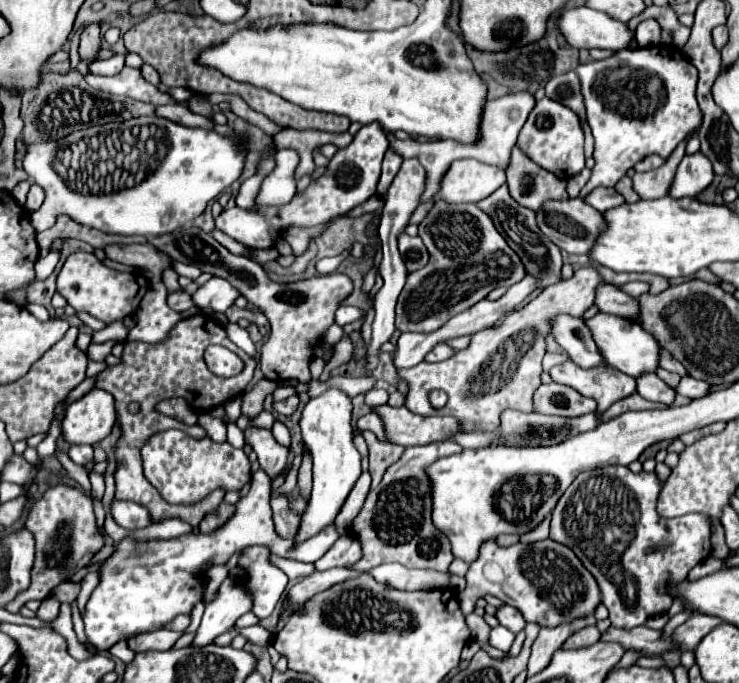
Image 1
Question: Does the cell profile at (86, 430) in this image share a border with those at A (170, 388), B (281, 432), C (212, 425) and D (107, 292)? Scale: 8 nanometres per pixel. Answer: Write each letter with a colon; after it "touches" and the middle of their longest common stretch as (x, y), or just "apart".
A: touches (112, 398)
B: apart
C: apart
D: apart

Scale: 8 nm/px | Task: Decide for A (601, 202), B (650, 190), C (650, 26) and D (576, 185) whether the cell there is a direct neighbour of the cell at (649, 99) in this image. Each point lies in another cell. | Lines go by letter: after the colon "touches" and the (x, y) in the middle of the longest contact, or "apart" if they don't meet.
A: touches (598, 186)
B: touches (676, 148)
C: touches (649, 46)
D: touches (585, 184)

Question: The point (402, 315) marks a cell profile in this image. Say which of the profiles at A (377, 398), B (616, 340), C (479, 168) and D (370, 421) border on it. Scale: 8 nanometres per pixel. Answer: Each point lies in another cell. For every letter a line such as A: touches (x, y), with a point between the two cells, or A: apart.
A: apart
B: apart
C: touches (445, 201)
D: apart

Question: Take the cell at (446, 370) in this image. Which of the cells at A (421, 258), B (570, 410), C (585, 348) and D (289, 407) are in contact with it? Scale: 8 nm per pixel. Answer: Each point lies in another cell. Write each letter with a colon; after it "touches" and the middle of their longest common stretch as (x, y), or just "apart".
A: apart
B: touches (533, 396)
C: touches (559, 314)
D: apart

